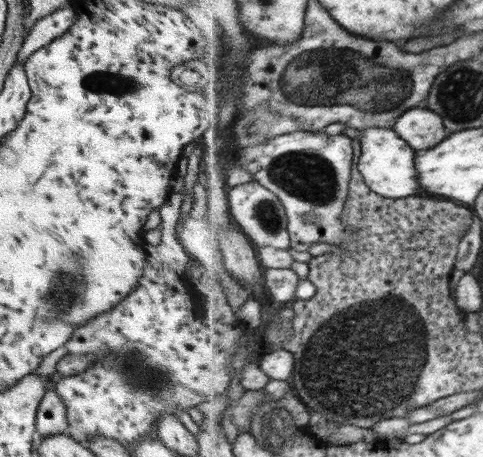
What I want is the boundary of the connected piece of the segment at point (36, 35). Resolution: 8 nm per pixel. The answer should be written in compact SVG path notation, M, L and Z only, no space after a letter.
M71 5L58 8L51 14L40 18L24 36L15 63L23 63L34 50L57 38L77 21L78 18Z

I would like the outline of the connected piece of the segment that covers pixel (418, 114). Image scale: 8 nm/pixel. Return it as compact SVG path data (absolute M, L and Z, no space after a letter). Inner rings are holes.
M412 108L404 112L395 123L394 129L416 152L425 152L437 146L451 134L447 132L439 114L425 108Z

